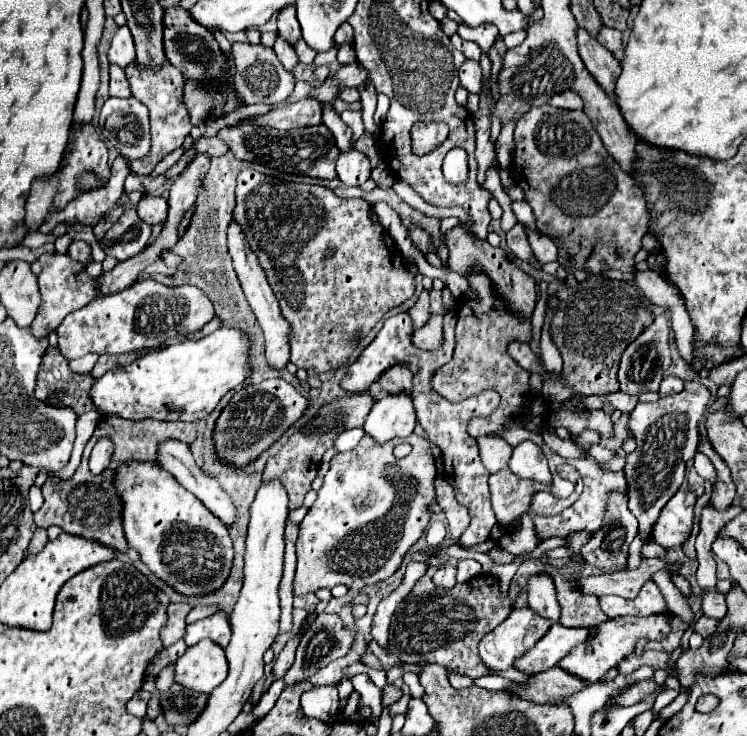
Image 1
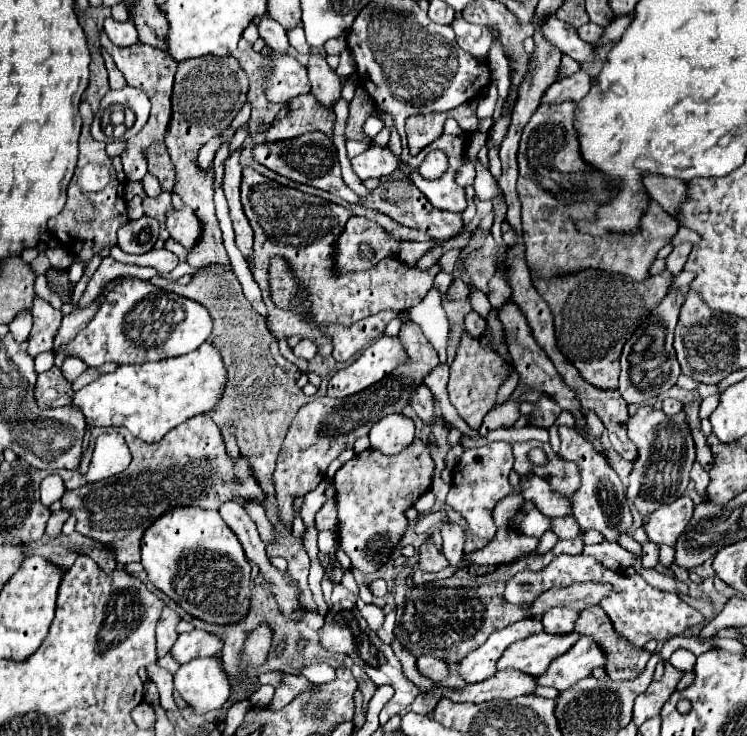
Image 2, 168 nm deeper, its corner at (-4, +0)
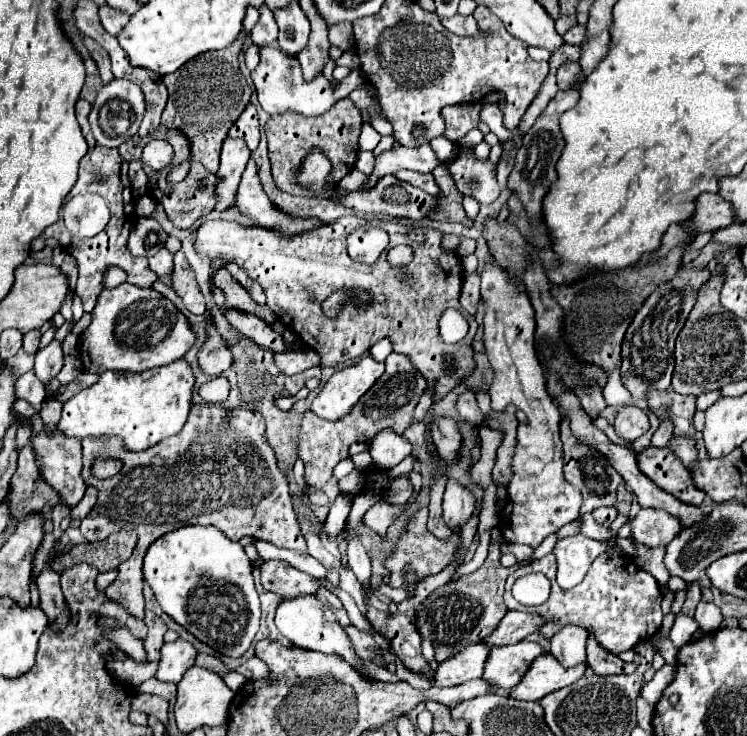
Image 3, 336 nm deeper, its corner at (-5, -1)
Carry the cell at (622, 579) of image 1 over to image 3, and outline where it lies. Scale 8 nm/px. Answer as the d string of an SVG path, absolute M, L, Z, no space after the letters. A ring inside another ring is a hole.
M510 610L502 622L498 624L498 628L492 632L492 636L488 636L488 640L482 640L488 646L508 646L514 642L524 640L528 634L532 634L544 618L534 616L534 614L524 614L524 612L514 612Z

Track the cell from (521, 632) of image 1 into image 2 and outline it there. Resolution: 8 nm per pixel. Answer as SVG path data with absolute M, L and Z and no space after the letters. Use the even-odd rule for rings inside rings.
M521 619L519 623L511 623L511 627L503 627L503 631L495 631L481 647L471 651L461 661L461 667L459 667L461 677L465 681L477 683L495 675L497 671L495 663L511 643L519 639L527 639L529 635L537 635L541 631L543 631L543 625L539 619Z

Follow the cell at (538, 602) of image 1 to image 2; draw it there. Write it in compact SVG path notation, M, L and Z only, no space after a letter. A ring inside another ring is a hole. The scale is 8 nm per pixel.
M551 607L541 615L541 623L547 633L569 633L573 631L573 623L577 619L577 611L567 607Z

